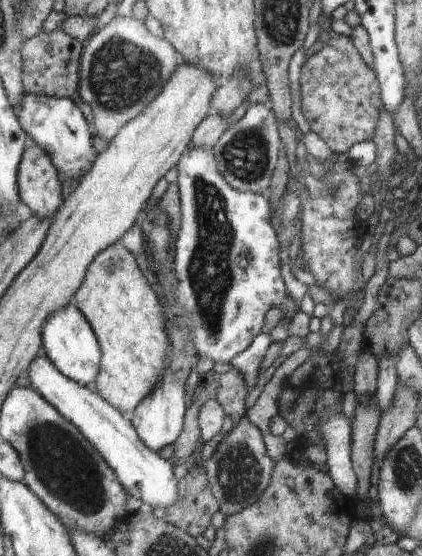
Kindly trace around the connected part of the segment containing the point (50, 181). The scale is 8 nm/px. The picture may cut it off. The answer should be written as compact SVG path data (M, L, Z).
M38 144L26 145L25 154L22 156L21 166L18 166L18 190L21 202L27 205L29 214L50 218L52 214L60 211L60 206L65 202L63 194L62 177L53 160Z

